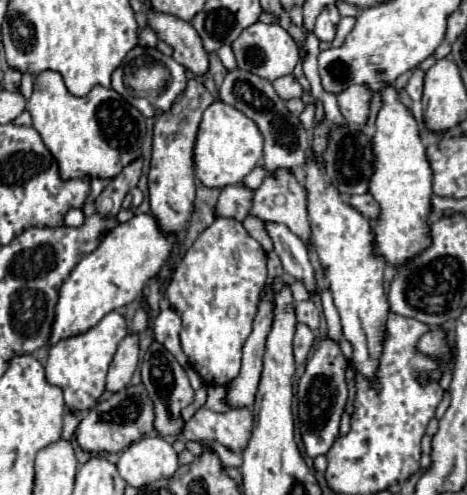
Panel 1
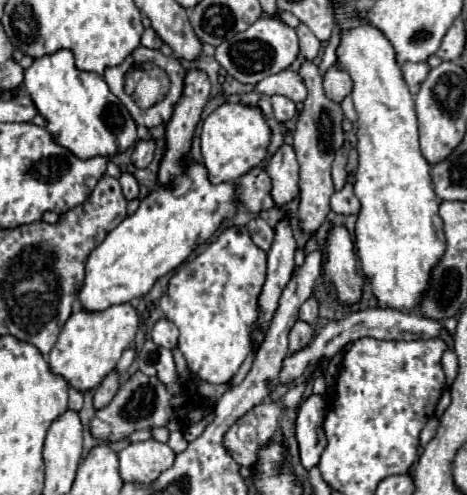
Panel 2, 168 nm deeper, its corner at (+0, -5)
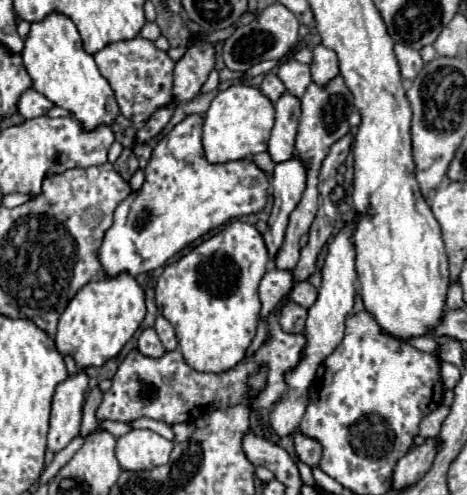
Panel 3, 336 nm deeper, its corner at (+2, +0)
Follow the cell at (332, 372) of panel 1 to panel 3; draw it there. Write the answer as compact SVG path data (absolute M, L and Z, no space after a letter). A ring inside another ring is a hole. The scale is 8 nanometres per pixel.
M300 431L294 437L294 445L296 445L296 455L300 457L300 461L304 461L308 467L318 467L320 465L320 457L322 457L322 449L318 441L312 441L310 437L304 437Z

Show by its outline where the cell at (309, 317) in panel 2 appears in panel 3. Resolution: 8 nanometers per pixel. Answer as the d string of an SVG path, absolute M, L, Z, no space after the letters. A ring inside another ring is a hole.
M298 281L290 291L290 299L308 309L316 301L316 287L310 281Z

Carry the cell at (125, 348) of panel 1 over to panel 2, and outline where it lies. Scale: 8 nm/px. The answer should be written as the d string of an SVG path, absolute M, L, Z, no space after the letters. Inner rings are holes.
M112 370L112 372L102 380L102 384L98 386L98 390L96 390L96 394L94 394L94 408L106 406L106 404L114 398L114 394L118 392L118 388L120 388L120 374L118 374L116 370Z

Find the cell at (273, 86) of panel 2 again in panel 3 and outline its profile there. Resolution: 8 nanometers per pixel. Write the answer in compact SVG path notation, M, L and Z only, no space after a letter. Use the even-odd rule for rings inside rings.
M288 59L278 67L278 77L284 83L284 87L296 95L302 97L306 87L312 83L310 79L310 67L304 63L298 63L296 59Z

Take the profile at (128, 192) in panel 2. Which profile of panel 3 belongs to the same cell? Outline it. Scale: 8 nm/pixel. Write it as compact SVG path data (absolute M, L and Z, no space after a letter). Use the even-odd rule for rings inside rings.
M124 147L114 165L116 165L116 171L118 171L126 181L130 181L132 173L138 169L138 159L136 159L136 155L134 155L134 151L132 151L130 147Z

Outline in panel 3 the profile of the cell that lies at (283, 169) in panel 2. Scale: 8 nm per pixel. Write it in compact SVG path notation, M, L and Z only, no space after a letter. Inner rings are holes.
M284 91L284 95L276 101L276 123L268 141L268 153L274 163L286 161L294 155L296 129L300 119L300 99Z

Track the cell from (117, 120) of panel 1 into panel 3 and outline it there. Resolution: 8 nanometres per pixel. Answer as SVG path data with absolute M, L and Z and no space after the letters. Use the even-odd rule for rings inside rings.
M52 11L42 21L30 23L30 33L24 39L22 59L24 59L24 67L26 67L28 75L34 81L34 89L40 91L42 95L46 95L58 107L68 109L78 121L82 121L82 125L86 129L94 129L96 125L102 125L102 123L106 123L106 125L112 125L114 123L114 119L118 115L118 105L116 105L114 93L112 93L108 81L100 75L94 57L84 51L82 39L78 35L78 29L76 29L76 25L72 23L70 17L66 17L66 15L58 13L58 11Z

